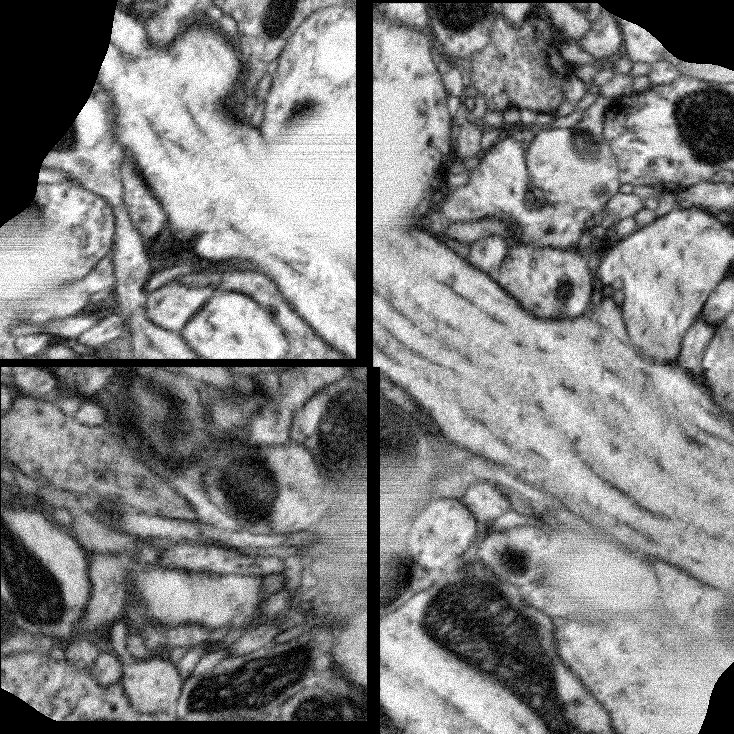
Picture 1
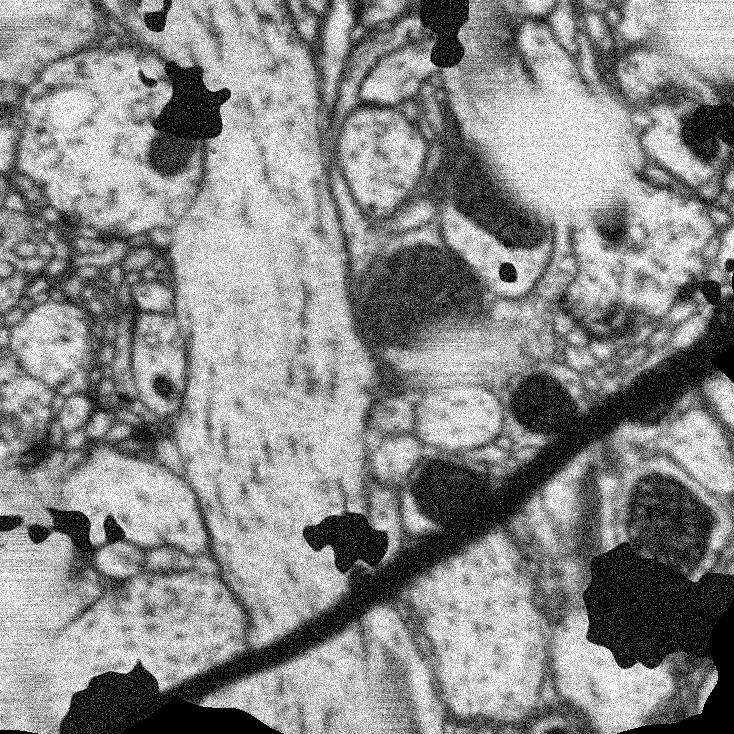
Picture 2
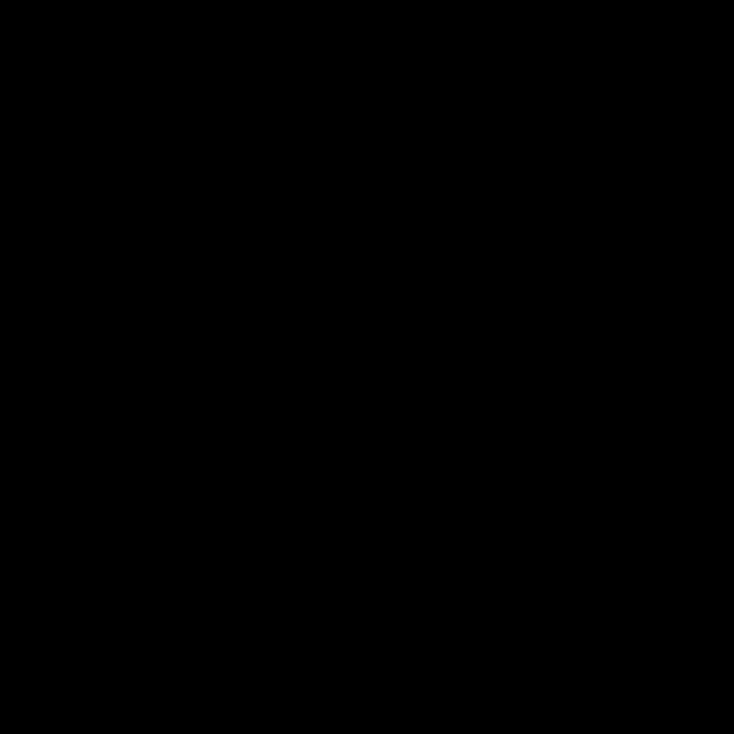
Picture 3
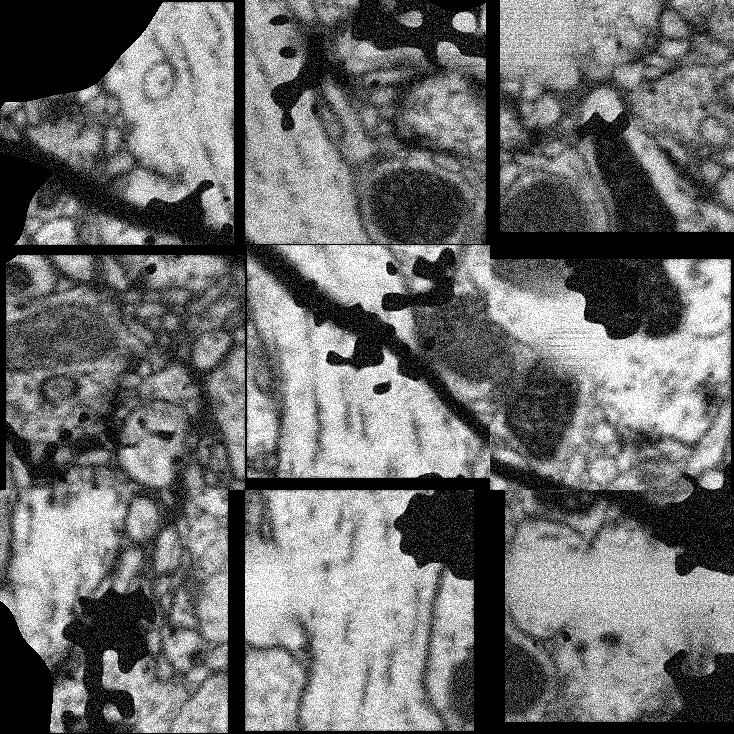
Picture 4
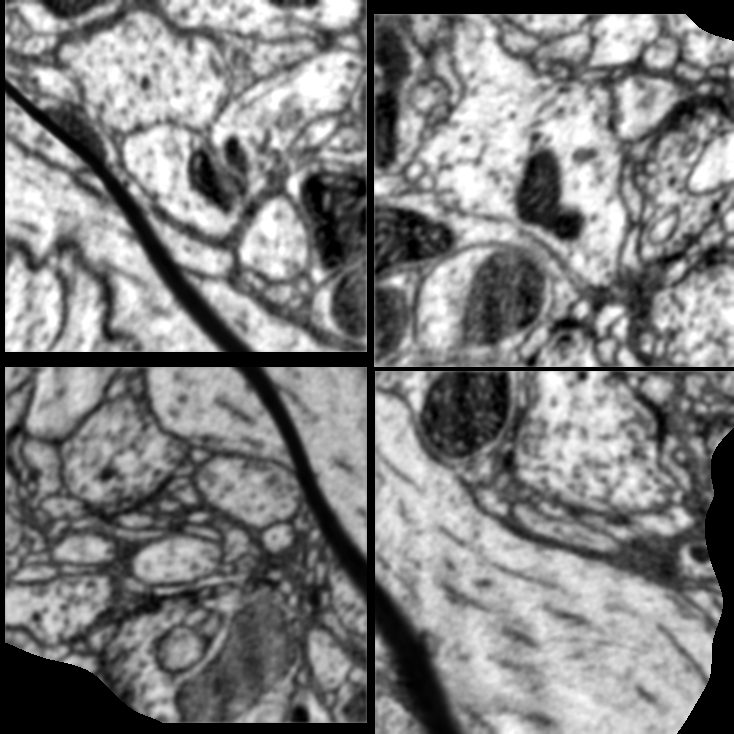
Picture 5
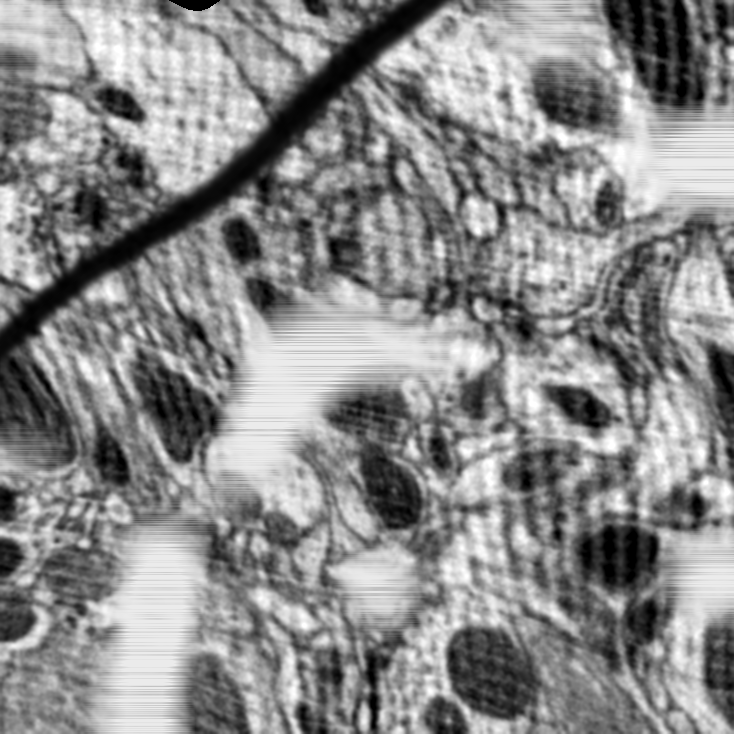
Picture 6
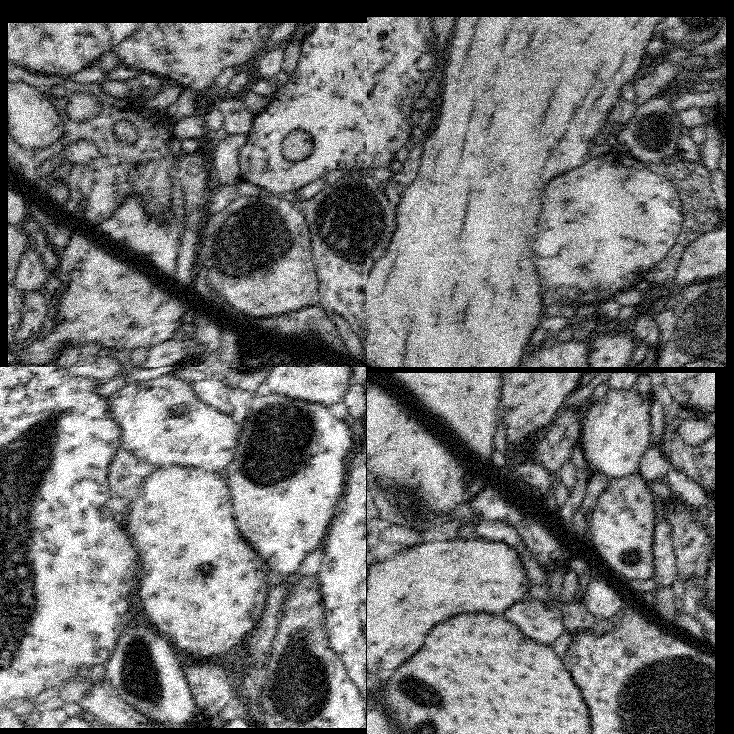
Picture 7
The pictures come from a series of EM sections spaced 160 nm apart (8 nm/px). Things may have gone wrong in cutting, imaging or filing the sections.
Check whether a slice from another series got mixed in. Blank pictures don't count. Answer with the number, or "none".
6

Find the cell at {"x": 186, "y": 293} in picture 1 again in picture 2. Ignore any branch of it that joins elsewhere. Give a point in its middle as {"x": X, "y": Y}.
{"x": 399, "y": 74}

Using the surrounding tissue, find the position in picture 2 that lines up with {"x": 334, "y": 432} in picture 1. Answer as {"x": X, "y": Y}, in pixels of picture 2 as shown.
{"x": 431, "y": 262}

